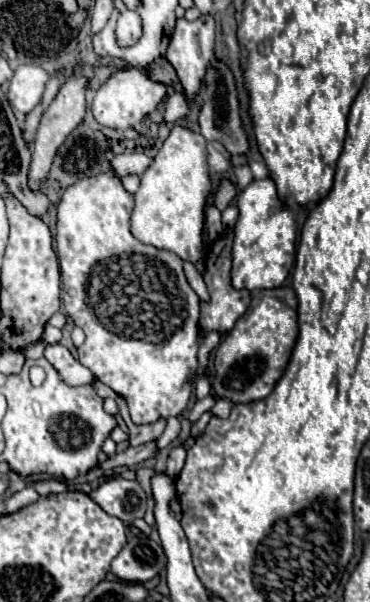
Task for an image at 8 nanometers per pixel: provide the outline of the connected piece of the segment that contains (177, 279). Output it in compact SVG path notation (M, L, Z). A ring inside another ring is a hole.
M112 169L76 181L64 191L58 205L56 247L62 271L64 309L72 323L86 333L84 345L78 347L80 363L128 401L134 423L154 423L160 417L180 415L188 405L192 377L198 369L200 299L188 285L182 269L184 261L176 253L144 245L130 233L132 209L134 195L124 189Z

